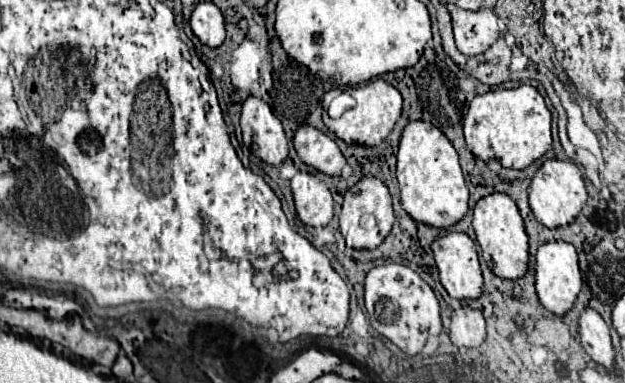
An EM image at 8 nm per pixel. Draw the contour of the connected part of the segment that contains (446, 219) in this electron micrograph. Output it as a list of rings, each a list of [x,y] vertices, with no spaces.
[[[410,122],[398,148],[398,184],[404,210],[412,220],[434,228],[448,228],[460,222],[468,212],[468,188],[464,182],[458,154],[450,140],[430,122]]]

